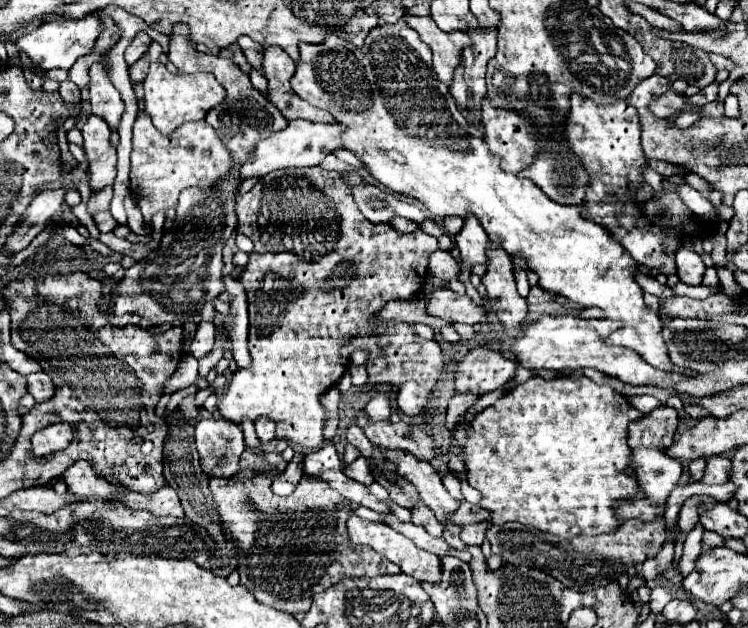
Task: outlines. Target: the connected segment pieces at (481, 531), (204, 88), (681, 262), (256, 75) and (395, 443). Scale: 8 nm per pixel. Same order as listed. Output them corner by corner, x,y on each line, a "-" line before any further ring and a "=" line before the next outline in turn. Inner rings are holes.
478,523
478,525
466,525
462,527
460,531
460,539
466,543
466,545
476,545
476,547
482,547
484,543
484,537
486,537
486,529
488,529
488,523
=
152,63
148,69
148,75
144,79
144,105
146,113
150,115
154,127
162,135
170,135
176,127
188,121
200,121
204,115
224,101
226,89
212,77
212,73
170,73
164,65
=
680,247
676,251
676,267
678,267
680,281
686,285
700,285
706,271
706,265
702,263
700,255
686,247
=
252,69
250,71
250,81
252,81
254,89
258,89
260,93
266,93
268,91
268,81
266,81
266,77
258,69
=
358,409
354,413
354,421
372,443
380,443
388,449
408,451
416,455
420,461
430,461
434,457
434,447
430,437
418,427
412,427
404,421
392,423
390,419
374,421
366,413
366,409

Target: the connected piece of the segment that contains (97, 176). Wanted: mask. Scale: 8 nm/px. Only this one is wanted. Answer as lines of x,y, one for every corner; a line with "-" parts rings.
90,115
82,127
92,191
112,185
116,177
116,149
110,145
110,127
98,115

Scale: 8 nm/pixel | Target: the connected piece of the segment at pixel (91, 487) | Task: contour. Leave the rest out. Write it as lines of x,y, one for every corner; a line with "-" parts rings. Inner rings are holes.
78,461
66,469
62,479
68,485
68,491
78,497
98,495
104,499
122,499
122,485
112,485
106,479
98,477
86,461

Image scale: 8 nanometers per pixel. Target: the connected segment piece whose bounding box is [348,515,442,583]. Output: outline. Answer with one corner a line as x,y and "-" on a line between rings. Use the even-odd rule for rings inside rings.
352,515
348,519
348,533
350,533
350,541
358,543
358,545
368,545
374,551
386,555
392,563
396,563
406,575
418,579
418,581
440,581
440,559
434,553
428,553
424,549
418,549
410,539
406,539
402,533
394,531
392,527
384,525
384,523
374,523
374,521
366,521
360,519
358,515

